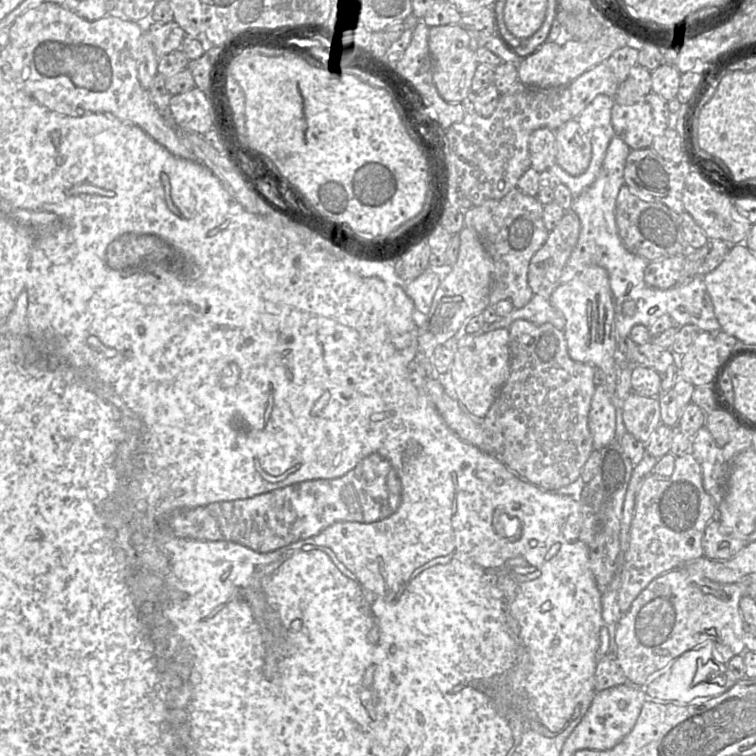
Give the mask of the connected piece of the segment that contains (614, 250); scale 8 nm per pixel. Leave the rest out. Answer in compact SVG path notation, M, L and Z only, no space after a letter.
M614 136L609 143L607 153L605 155L597 178L591 184L591 186L589 186L577 197L574 197L569 210L573 212L579 219L580 233L577 244L562 271L561 277L559 278L559 283L564 283L573 279L581 271L590 266L600 266L604 268L609 276L610 289L615 305L615 313L617 312L617 307L619 307L623 309L623 313L625 313L626 311L631 311L632 309L639 310L639 308L652 308L654 312L664 312L664 310L667 309L670 314L673 314L665 315L670 316L676 325L661 333L660 335L652 337L652 340L649 342L664 349L668 349L673 344L675 335L678 331L679 326L681 325L692 324L696 326L698 330L707 331L710 333L716 333L720 331L721 326L714 313L714 307L711 298L707 292L706 283L701 277L693 277L693 279L690 279L685 283L676 285L675 287L665 290L649 287L644 281L644 271L650 261L632 254L623 245L618 234L615 220L615 203L617 195L621 187L624 185L623 171L626 158L630 151L631 149L628 145L626 145L619 137Z

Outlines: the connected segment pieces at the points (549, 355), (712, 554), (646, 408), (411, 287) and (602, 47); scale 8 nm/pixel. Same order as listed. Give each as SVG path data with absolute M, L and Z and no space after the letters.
M515 320L509 332L509 376L483 418L483 426L501 445L501 461L517 476L547 491L556 491L575 482L595 450L588 427L591 400L596 389L596 368L574 361L568 354L563 331L551 324Z
M716 518L708 523L702 540L703 557L711 560L727 560L748 544L744 539L721 533L720 526Z
M633 392L617 407L616 439L625 433L646 442L663 425L656 397L644 397Z
M452 266L428 267L419 277L404 285L417 312L426 314L429 311L440 283L451 268Z
M602 37L587 41L568 40L563 44L547 41L537 53L522 59L517 65L518 79L526 86L536 89L563 87L592 67L605 62L617 49L615 37Z

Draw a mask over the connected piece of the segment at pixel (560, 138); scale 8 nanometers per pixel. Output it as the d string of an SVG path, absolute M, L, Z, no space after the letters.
M576 119L560 126L555 133L556 164L572 176L584 173L591 161L592 144Z

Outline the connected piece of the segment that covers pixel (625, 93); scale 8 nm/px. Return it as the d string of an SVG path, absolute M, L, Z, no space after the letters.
M642 66L631 69L628 77L621 83L614 95L617 105L630 105L640 101L652 92L651 72Z

